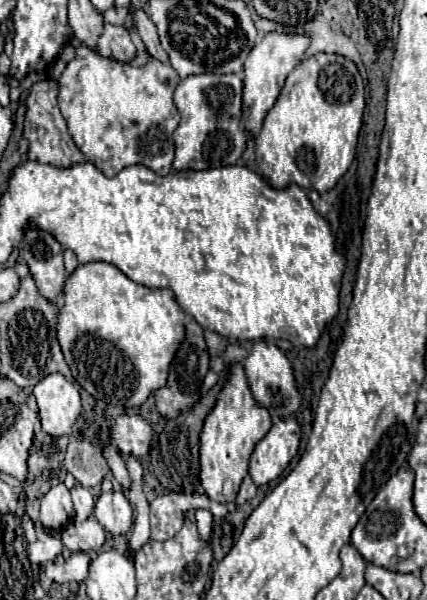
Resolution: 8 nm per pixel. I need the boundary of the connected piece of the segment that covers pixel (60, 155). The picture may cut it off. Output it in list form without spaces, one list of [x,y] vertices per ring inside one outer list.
[[[41,81],[31,87],[27,97],[27,115],[25,115],[25,137],[29,139],[29,159],[43,161],[55,167],[67,167],[73,163],[81,163],[85,157],[77,149],[75,141],[67,131],[67,123],[57,107],[57,81]]]

